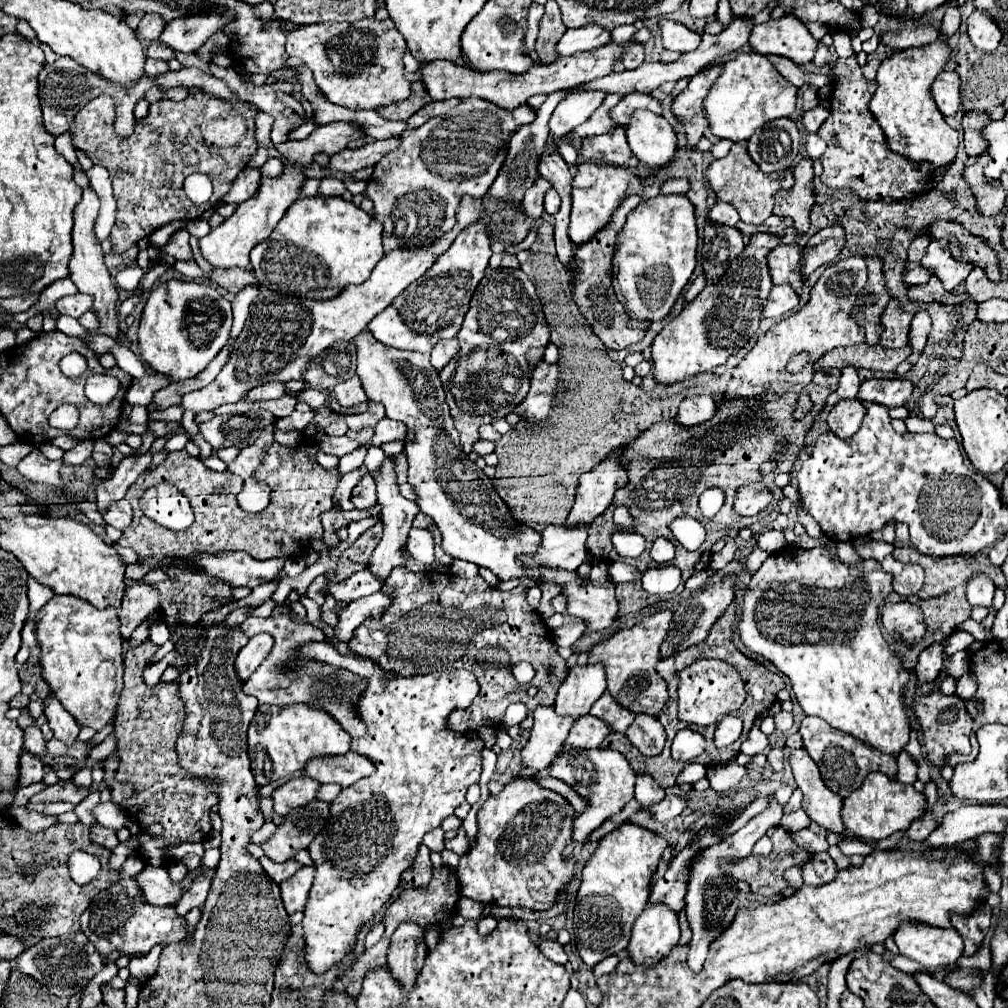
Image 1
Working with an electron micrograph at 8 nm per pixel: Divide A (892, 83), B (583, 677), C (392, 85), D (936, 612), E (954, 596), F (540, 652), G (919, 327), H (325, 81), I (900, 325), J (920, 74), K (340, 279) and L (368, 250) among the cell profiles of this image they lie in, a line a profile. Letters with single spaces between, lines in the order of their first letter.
A J
B
C H
D E
F
G
I
K L

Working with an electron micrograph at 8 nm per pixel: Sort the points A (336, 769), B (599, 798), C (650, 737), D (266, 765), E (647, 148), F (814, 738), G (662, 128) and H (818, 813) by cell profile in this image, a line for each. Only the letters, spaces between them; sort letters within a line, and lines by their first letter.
A
B
C
D
E G
F
H

